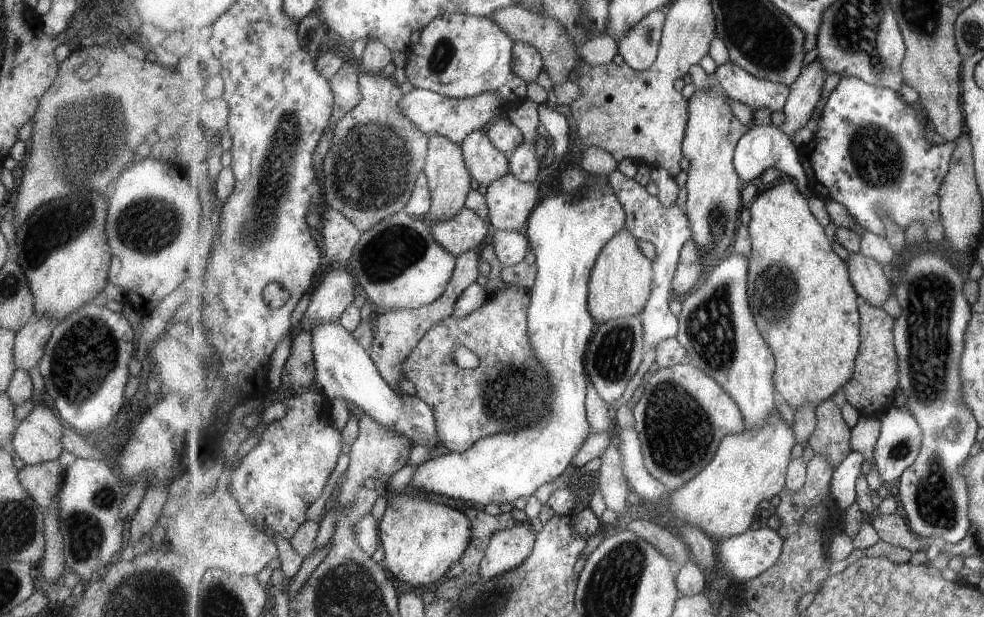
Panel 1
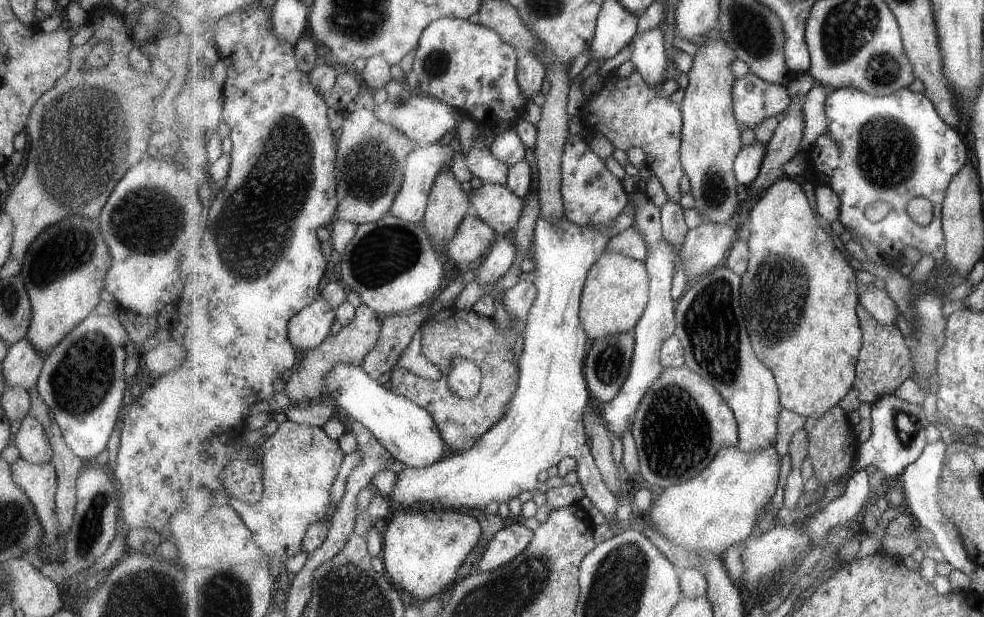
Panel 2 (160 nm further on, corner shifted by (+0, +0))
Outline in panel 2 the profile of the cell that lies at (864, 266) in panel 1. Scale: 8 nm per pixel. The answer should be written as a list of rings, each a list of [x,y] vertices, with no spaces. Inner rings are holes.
[[[867,284],[866,290],[861,294],[860,302],[884,325],[895,325],[895,320],[899,318],[899,308],[885,288],[877,290],[874,285]]]

